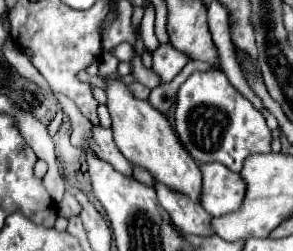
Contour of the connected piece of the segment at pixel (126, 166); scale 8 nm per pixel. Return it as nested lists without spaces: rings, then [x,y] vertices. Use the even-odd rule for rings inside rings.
[[[92,125],[92,137],[86,141],[90,145],[90,149],[106,159],[108,163],[112,163],[114,169],[118,169],[124,175],[132,175],[132,165],[130,161],[118,151],[114,139],[112,139],[112,129],[104,129],[102,125]]]

